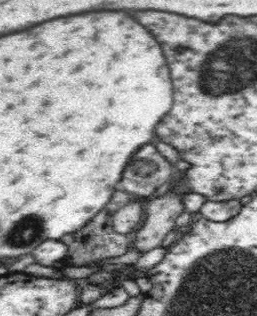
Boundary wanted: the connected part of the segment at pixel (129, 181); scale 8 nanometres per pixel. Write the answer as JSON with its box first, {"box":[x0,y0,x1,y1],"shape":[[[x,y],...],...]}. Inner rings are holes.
{"box":[117,142,175,197],"shape":[[[155,142],[145,145],[127,165],[117,190],[137,197],[149,197],[175,176],[172,164],[155,148]]]}

